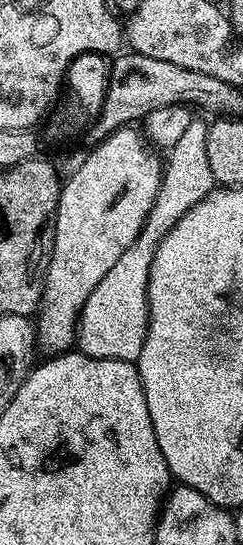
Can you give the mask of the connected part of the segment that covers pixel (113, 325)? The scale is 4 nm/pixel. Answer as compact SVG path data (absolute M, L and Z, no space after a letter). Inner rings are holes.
M196 119L192 123L188 123L188 128L185 129L184 136L177 141L176 147L172 147L165 154L165 168L162 171L160 191L154 201L152 211L146 217L146 226L142 228L142 233L137 236L137 241L132 243L132 247L128 247L128 250L124 251L119 262L96 285L96 289L92 291L88 301L82 308L76 334L76 345L79 352L92 358L116 358L118 361L128 362L138 359L147 335L147 319L149 317L147 311L147 281L157 245L162 241L165 233L172 231L172 227L188 210L196 207L196 203L200 203L200 199L204 199L216 188L212 167L208 167L207 128L207 122L202 122L202 119Z

